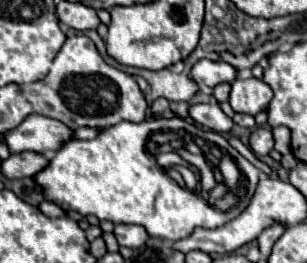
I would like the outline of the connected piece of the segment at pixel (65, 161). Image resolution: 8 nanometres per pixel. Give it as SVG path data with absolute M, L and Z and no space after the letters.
M152 119L142 123L122 121L120 125L108 127L96 139L68 141L62 149L56 151L56 157L50 161L50 165L44 171L40 171L34 177L34 181L40 185L44 199L60 205L62 209L78 211L80 215L96 215L98 219L108 219L112 223L142 225L150 237L160 237L168 241L178 241L188 237L194 227L216 229L238 217L252 199L260 171L250 161L246 161L222 135L214 131L194 129L192 133L194 137L202 137L204 141L210 141L218 145L224 153L228 153L236 161L242 177L246 179L244 197L240 197L240 201L232 205L228 211L222 211L206 203L198 193L180 187L156 163L154 155L146 151L146 143L152 133L172 131L166 129L166 125L168 121L164 119Z

